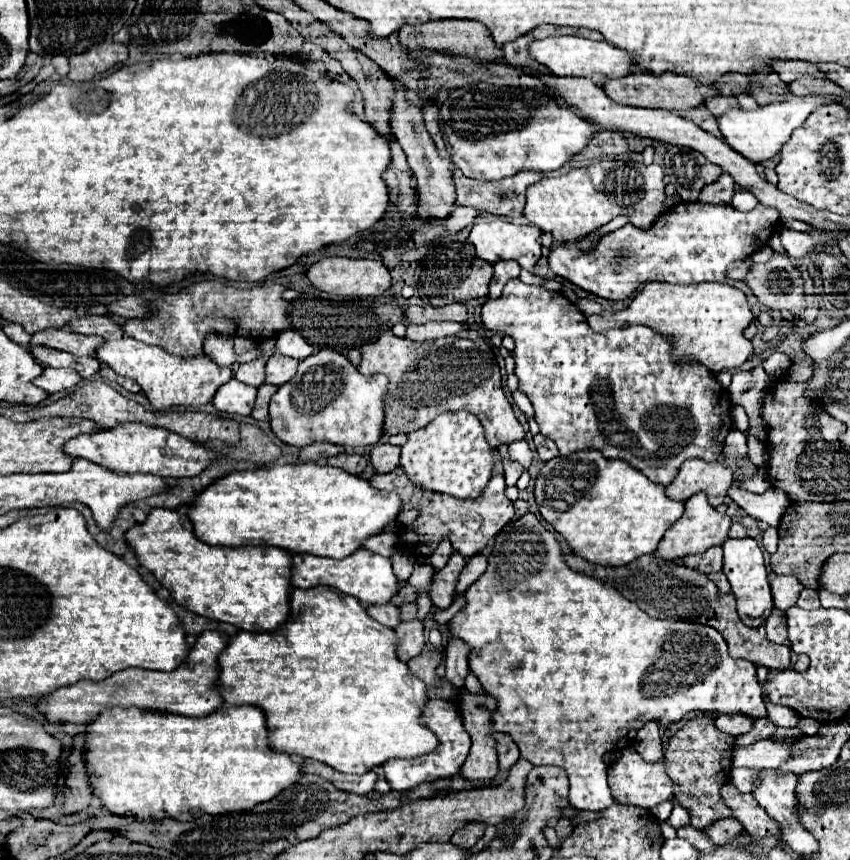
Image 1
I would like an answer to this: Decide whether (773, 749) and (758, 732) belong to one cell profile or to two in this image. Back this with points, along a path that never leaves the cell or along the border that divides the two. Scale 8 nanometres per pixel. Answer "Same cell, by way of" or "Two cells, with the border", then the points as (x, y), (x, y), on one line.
Two cells, with the border (735, 747), (749, 746), (750, 744), (754, 744), (754, 742), (757, 742), (758, 740), (773, 738)

